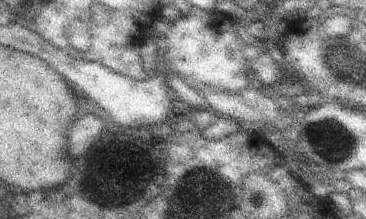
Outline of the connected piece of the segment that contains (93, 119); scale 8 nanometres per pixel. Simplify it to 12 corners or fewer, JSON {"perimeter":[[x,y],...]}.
{"perimeter":[[88,113],[73,122],[71,162],[100,137],[106,119]]}

